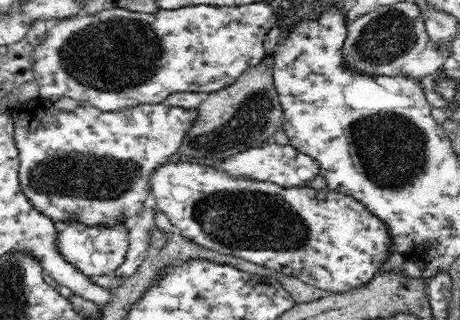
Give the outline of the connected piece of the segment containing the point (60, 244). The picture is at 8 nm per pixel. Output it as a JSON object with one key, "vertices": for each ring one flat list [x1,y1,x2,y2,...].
{"vertices":[[71,211,55,224,55,249,86,277,111,275,123,262,130,245,129,230,125,227,123,219,113,218,104,222,89,223,79,217,78,211]]}

